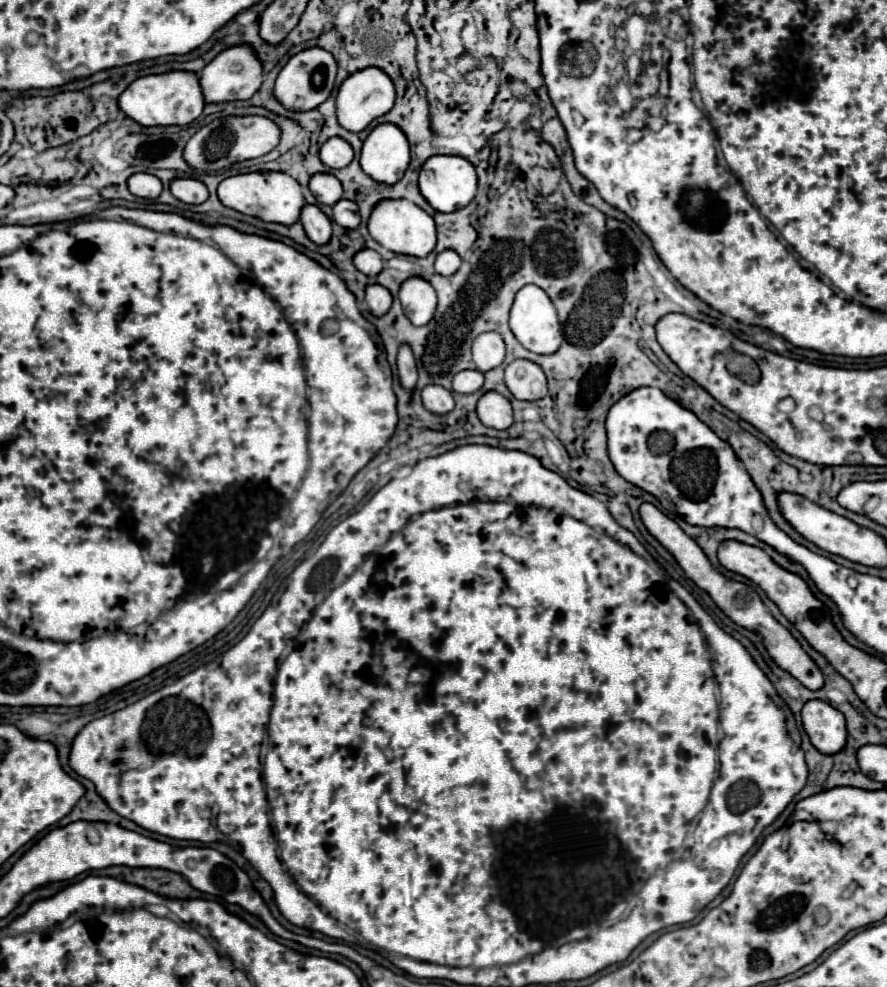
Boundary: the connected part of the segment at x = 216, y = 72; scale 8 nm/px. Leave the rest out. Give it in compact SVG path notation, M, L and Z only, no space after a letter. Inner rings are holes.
M228 47L222 53L218 53L200 73L200 85L206 103L250 99L260 89L262 79L264 69L260 67L260 59L256 59L256 51L252 51L252 47Z

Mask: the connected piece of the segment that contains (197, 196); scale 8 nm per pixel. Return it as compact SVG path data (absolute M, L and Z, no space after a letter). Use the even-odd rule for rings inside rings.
M172 179L170 191L182 203L202 203L208 199L208 189L198 179Z

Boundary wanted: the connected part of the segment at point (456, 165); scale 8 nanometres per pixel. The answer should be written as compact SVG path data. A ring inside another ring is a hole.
M434 155L420 169L420 193L426 197L426 201L436 211L442 211L442 213L456 211L474 199L474 195L476 195L476 171L474 171L472 163L464 157Z

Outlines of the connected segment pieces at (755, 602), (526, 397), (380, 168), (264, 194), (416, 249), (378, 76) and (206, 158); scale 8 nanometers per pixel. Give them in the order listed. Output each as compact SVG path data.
M642 503L642 505L640 505L640 517L642 517L646 529L676 557L676 561L680 563L680 567L684 569L684 573L686 573L700 589L704 589L704 591L712 597L712 601L714 601L736 625L746 627L746 629L750 629L750 631L754 631L754 633L758 633L758 635L762 637L762 641L764 641L764 645L766 645L770 657L772 657L784 671L788 671L792 677L796 677L796 679L798 679L804 687L808 687L808 689L820 689L820 687L824 685L824 677L822 677L818 665L810 659L810 655L802 649L802 645L792 637L792 633L790 633L786 627L782 627L782 625L770 615L770 611L764 607L764 603L760 601L760 597L758 597L758 593L754 591L754 587L744 585L744 583L740 583L740 581L732 581L732 579L724 577L720 571L716 571L716 569L712 567L712 563L708 561L708 557L704 555L704 551L700 551L700 547L696 547L696 541L694 541L692 537L688 537L688 535L680 529L680 525L678 525L674 519L670 519L670 517L664 515L662 511L658 511L652 503Z
M514 359L504 373L504 381L510 393L522 401L536 401L542 399L546 389L546 375L538 363L528 359Z
M394 123L376 125L364 141L360 165L374 181L392 185L400 181L410 163L410 143Z
M280 171L244 173L244 175L228 177L218 185L218 197L230 209L236 209L236 211L246 213L246 215L260 217L264 221L284 223L284 225L298 221L300 209L304 205L304 195L302 195L300 183L296 179L292 179L290 175L280 173Z
M384 199L384 203L376 203L368 219L368 231L382 247L402 255L426 257L436 247L434 219L408 199Z
M378 67L360 69L360 71L348 75L342 81L342 85L338 87L338 97L336 97L338 123L348 131L362 131L376 117L388 113L394 107L394 99L396 99L394 83L392 83L392 79L388 79L388 75L382 69L378 69Z
M260 115L220 117L204 125L196 135L192 135L192 139L186 143L184 159L190 163L190 167L198 171L216 171L236 161L246 161L270 153L280 143L280 135L282 135L280 127L268 117Z

